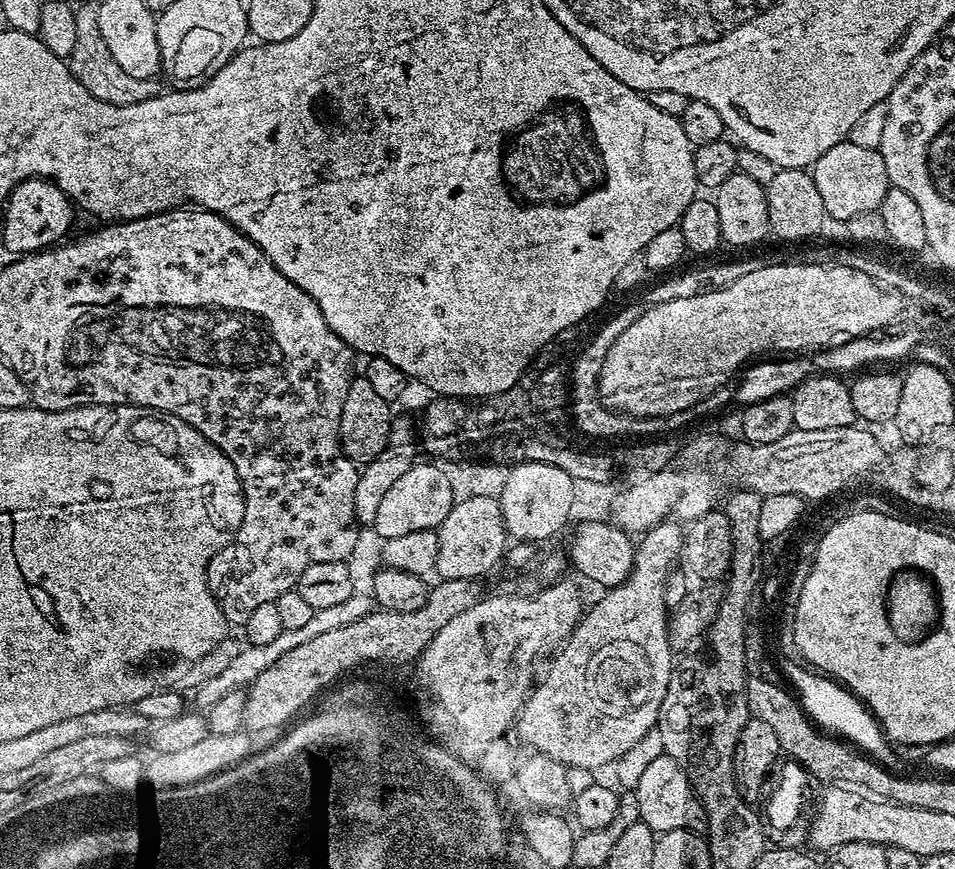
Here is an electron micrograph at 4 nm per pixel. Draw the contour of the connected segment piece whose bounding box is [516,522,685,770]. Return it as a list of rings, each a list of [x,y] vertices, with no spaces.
[[[676,522],[662,523],[643,533],[636,544],[636,557],[628,577],[616,588],[607,589],[604,597],[581,615],[576,629],[551,657],[552,665],[528,693],[516,721],[519,739],[537,748],[539,755],[548,755],[572,770],[604,768],[607,764],[609,767],[615,765],[616,759],[630,750],[638,738],[655,729],[662,698],[666,698],[674,671],[674,651],[668,641],[670,609],[663,590],[668,575],[681,559],[684,534],[685,529]]]

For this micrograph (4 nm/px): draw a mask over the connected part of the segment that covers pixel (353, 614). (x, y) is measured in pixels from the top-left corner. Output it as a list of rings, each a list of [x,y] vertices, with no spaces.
[[[356,590],[353,591],[350,598],[344,599],[343,602],[338,602],[334,606],[322,606],[315,609],[310,621],[306,622],[301,629],[284,630],[272,642],[268,642],[266,646],[247,645],[243,647],[236,658],[234,658],[232,664],[220,676],[209,680],[209,682],[204,683],[195,691],[194,697],[196,697],[198,704],[196,706],[204,710],[211,708],[228,692],[238,688],[249,687],[259,674],[262,674],[263,671],[268,670],[270,666],[278,662],[283,654],[289,653],[290,650],[294,650],[297,646],[302,646],[305,642],[310,642],[311,639],[316,638],[319,634],[326,634],[329,630],[338,630],[342,626],[350,626],[350,622],[358,622],[358,618],[366,618],[370,613],[377,611],[377,608],[376,599],[371,591],[360,592],[360,590]]]

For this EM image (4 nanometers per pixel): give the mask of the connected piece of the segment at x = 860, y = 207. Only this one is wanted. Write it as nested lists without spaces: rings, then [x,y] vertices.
[[[849,138],[838,146],[828,146],[826,151],[814,161],[810,171],[818,194],[822,194],[822,206],[829,217],[841,222],[858,218],[867,212],[879,209],[882,198],[886,198],[890,187],[886,174],[886,162],[875,147],[867,148],[864,144],[855,144]]]

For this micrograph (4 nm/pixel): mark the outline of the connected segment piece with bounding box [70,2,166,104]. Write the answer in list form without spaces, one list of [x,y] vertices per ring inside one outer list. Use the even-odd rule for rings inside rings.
[[[95,3],[79,5],[76,8],[76,21],[78,39],[74,42],[70,67],[73,76],[78,78],[78,82],[82,82],[82,86],[86,86],[86,90],[90,90],[90,94],[94,94],[94,98],[111,104],[133,104],[154,98],[165,91],[166,84],[163,79],[132,78],[130,74],[126,74],[126,70],[122,70],[122,66],[118,66],[118,62],[114,62],[114,54],[110,54],[110,46],[106,46],[102,30],[98,30],[98,10]]]

